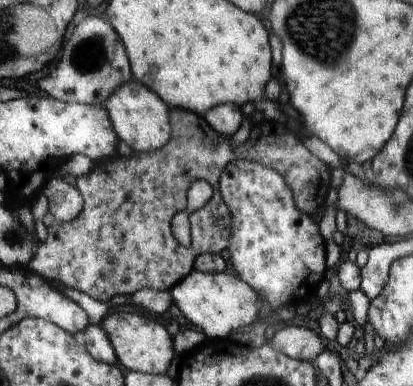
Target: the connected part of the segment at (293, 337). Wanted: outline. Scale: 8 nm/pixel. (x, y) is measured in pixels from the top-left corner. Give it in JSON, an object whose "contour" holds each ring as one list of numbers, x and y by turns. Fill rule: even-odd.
{"contour":[[288,326,277,331,269,341,277,352,295,360,313,360,325,348,322,335,314,329]]}

